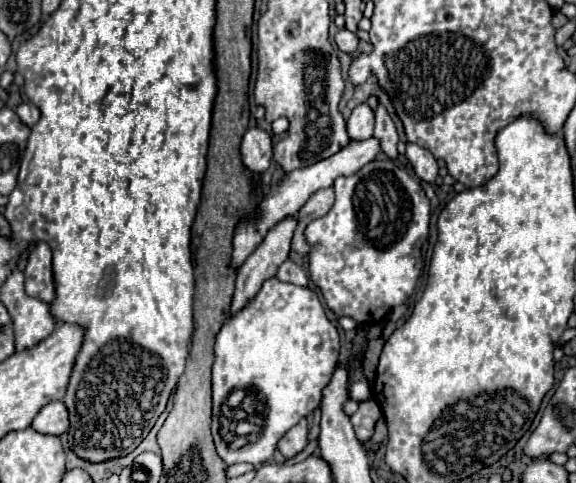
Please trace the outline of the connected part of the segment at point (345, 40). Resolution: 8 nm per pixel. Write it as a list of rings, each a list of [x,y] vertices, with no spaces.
[[[340,29],[340,31],[336,33],[334,41],[336,41],[338,49],[344,51],[344,53],[354,53],[354,51],[358,49],[358,39],[356,39],[356,35],[354,35],[352,31],[348,31],[348,29]]]

